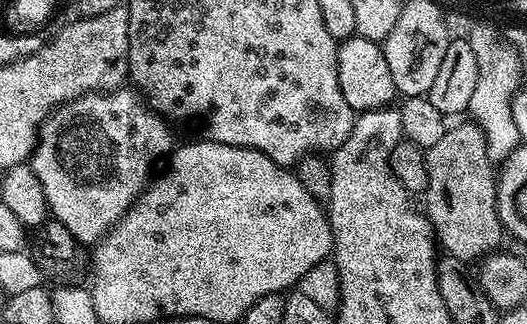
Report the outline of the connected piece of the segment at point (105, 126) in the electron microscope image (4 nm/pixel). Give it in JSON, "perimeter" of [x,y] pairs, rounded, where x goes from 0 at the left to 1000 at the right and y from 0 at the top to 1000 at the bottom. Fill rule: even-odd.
{"perimeter":[[[252,269],[195,287],[159,287],[131,321],[114,324],[78,383],[70,451],[63,457],[59,488],[66,552],[74,552],[85,620],[93,630],[93,657],[127,701],[144,744],[163,762],[182,759],[275,593],[300,519],[298,497],[311,500],[328,472],[332,438],[321,395],[323,377],[285,330],[277,302]],[[184,398],[216,448],[216,460],[184,460]]]}

